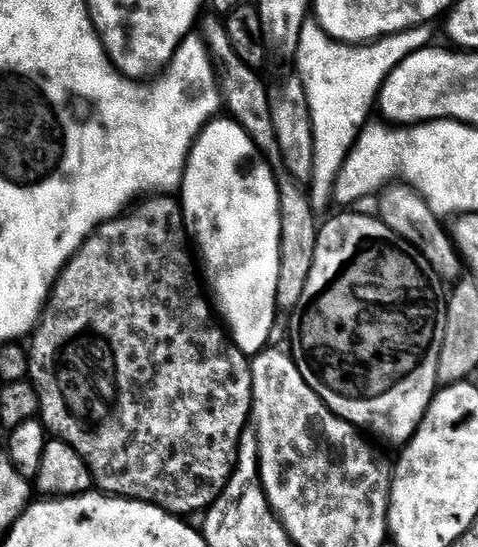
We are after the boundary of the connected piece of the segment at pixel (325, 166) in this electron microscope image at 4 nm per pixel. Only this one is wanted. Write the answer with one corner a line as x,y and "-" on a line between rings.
314,20
304,24
297,55
297,77
307,93
306,109
313,120
315,177
309,186
309,197
316,212
323,212
327,205
332,205
339,169
364,126
368,125
371,110
373,114
376,109
383,81
389,72
393,72
393,68
397,68
397,64
401,64
401,60
432,45
431,29
430,25
415,26
411,30
376,38
374,42
352,44
336,42

